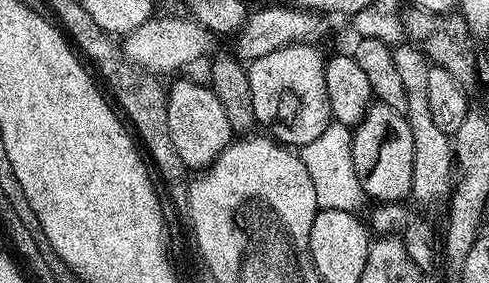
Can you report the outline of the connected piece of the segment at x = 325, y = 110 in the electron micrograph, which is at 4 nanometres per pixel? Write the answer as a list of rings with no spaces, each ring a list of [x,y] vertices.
[[[309,44],[292,45],[280,51],[272,51],[263,57],[253,58],[249,62],[248,72],[250,86],[252,87],[252,107],[254,108],[254,120],[259,126],[263,125],[265,132],[275,141],[287,147],[301,147],[312,143],[325,129],[330,126],[330,104],[328,103],[328,87],[324,83],[324,71],[327,58],[321,57]]]

